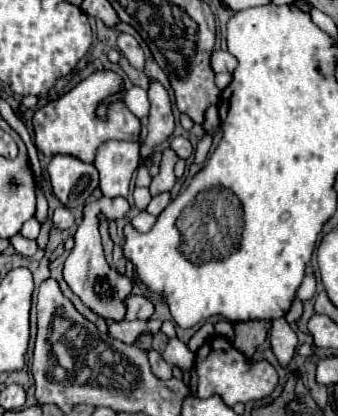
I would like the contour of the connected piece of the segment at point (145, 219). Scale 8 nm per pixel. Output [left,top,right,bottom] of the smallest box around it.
[131,211,155,231]

